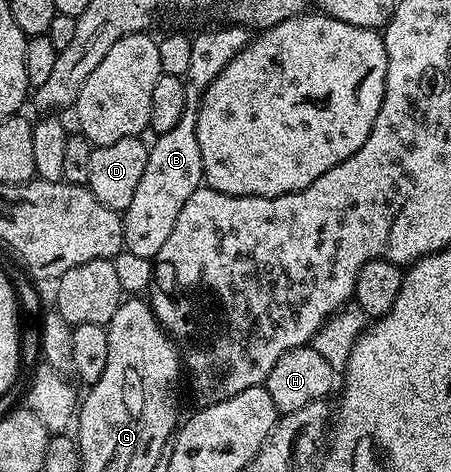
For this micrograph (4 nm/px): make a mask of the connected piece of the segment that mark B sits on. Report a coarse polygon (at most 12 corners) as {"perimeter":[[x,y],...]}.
{"perimeter":[[248,29],[194,33],[185,114],[154,137],[121,213],[124,249],[155,255],[204,183],[199,101],[249,42]]}

